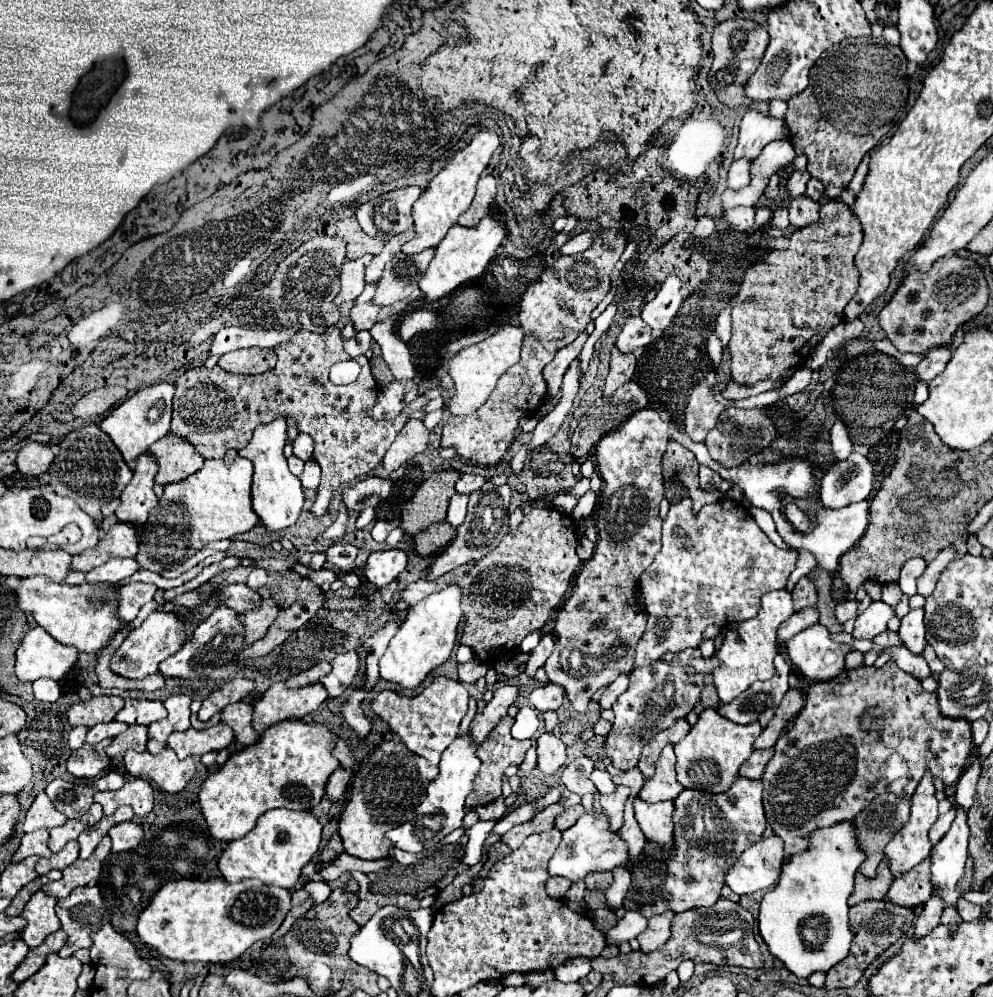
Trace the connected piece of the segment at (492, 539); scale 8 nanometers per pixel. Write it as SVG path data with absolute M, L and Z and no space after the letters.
M485 482L483 488L475 490L469 498L469 512L461 528L457 528L457 536L449 548L445 548L437 560L429 566L429 580L435 580L457 566L463 566L471 560L483 558L489 550L499 546L499 542L509 534L509 502L511 502L511 488L507 484L495 486L493 482Z

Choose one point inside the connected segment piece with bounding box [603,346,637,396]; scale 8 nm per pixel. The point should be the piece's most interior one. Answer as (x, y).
(622, 365)

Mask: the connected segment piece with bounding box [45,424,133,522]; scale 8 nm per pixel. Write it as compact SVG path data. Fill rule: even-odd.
M97 424L69 432L55 446L59 446L59 450L45 476L45 484L53 486L57 494L73 498L95 522L105 522L107 518L101 514L101 506L119 498L133 476L133 470L123 460L123 454Z

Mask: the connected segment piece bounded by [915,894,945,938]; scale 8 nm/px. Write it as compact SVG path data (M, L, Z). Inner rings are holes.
M933 894L927 904L923 906L923 910L917 916L917 926L915 926L915 936L921 938L925 934L929 934L939 922L941 922L941 914L945 908L945 900L939 894Z

